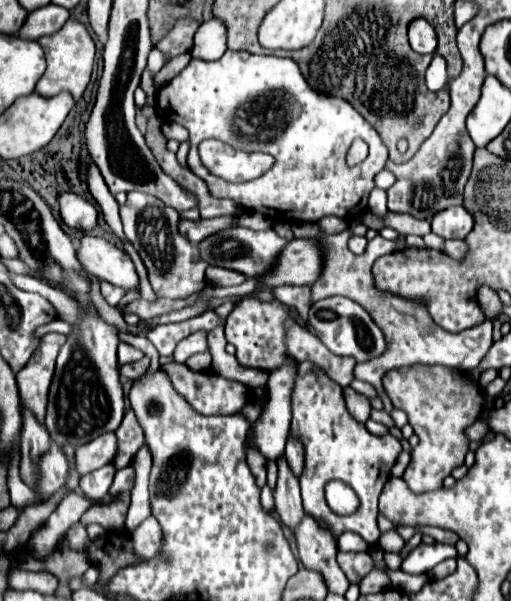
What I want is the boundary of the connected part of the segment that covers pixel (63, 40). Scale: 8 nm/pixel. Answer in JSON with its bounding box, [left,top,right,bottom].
[36,18,94,100]

